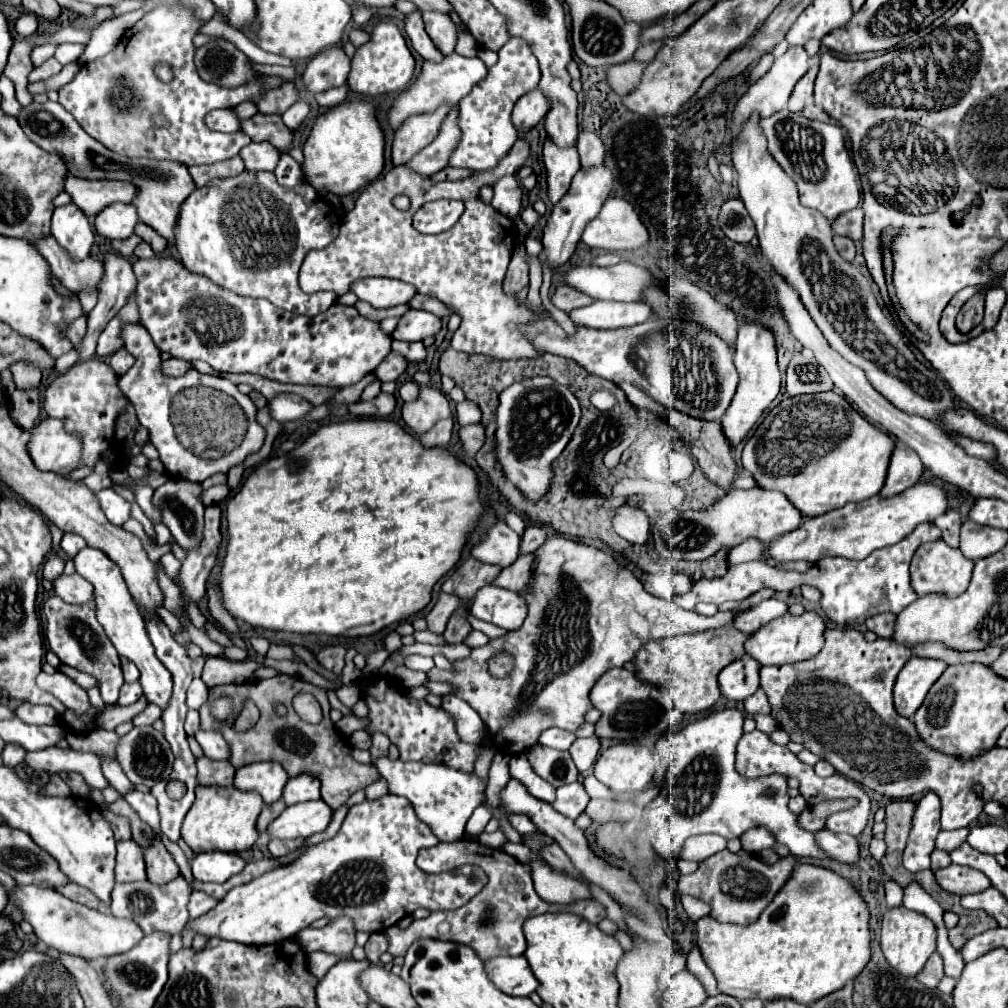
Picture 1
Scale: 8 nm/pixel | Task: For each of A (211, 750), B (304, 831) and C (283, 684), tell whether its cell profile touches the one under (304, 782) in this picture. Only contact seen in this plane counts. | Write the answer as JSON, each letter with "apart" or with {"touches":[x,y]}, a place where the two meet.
{"A":"apart","B":{"touches":[303,802]},"C":{"touches":[312,776]}}

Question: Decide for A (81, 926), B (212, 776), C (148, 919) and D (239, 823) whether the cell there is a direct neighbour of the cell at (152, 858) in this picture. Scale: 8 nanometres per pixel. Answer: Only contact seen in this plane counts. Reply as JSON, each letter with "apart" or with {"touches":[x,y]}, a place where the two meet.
{"A":"apart","B":"apart","C":{"touches":[162,884]},"D":"apart"}

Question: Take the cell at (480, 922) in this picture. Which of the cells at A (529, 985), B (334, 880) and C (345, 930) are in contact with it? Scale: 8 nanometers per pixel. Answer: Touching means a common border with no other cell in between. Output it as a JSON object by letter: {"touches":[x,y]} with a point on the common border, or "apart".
{"A":{"touches":[503,955]},"B":{"touches":[447,871]},"C":"apart"}

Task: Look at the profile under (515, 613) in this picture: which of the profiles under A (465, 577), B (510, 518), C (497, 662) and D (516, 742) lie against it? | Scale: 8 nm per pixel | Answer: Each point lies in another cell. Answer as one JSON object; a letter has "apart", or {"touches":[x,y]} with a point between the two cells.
{"A":{"touches":[478,589]},"B":"apart","C":"apart","D":{"touches":[524,615]}}

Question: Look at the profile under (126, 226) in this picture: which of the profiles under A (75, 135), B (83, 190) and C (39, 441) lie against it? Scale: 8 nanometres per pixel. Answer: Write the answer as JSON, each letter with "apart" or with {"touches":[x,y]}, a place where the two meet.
{"A":{"touches":[137,211]},"B":{"touches":[110,205]},"C":"apart"}

